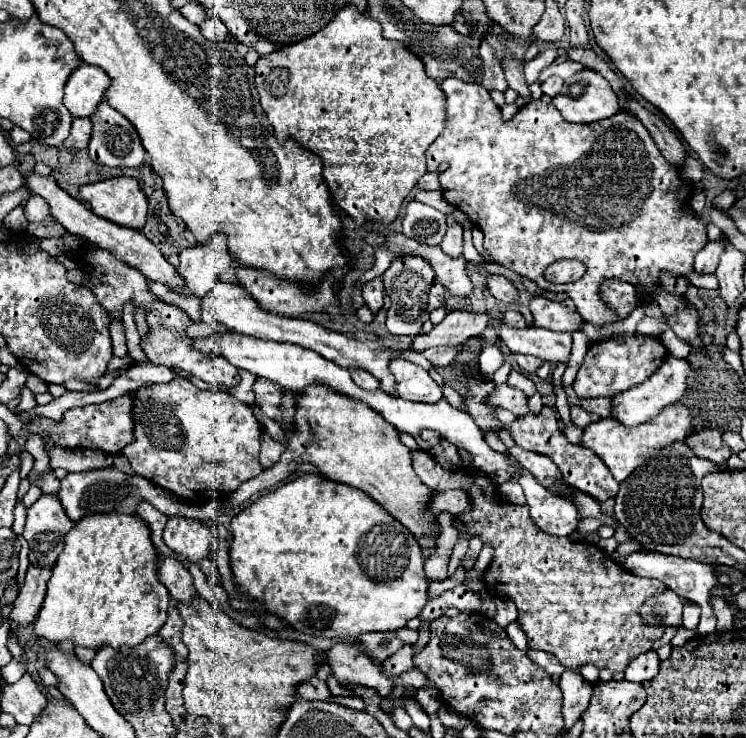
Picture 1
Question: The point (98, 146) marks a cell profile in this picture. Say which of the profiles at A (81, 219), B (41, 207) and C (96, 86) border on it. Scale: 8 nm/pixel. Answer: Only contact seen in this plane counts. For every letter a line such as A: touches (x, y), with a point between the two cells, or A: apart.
A: apart
B: apart
C: touches (96, 107)

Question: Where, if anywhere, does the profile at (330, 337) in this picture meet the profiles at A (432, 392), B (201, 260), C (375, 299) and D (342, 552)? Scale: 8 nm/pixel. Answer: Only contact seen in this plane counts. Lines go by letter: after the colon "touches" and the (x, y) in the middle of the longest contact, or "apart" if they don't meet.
A: touches (392, 377)
B: touches (211, 289)
C: apart
D: apart

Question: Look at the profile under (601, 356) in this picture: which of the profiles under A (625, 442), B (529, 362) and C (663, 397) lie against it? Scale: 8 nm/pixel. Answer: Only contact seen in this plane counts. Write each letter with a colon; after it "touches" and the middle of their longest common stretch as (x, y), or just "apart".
A: apart
B: apart
C: touches (643, 381)

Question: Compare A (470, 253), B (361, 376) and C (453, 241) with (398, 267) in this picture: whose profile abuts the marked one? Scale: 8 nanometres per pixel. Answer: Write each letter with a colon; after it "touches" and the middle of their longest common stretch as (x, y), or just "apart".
A: apart
B: apart
C: apart

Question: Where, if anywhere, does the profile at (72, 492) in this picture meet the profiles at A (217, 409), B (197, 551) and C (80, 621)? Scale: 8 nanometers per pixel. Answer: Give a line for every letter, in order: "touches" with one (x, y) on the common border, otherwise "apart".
A: touches (166, 490)
B: touches (188, 517)
C: touches (103, 513)

